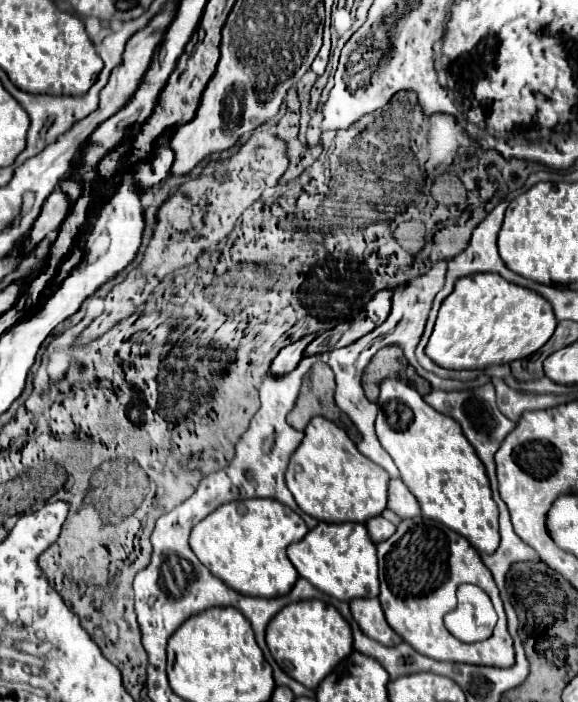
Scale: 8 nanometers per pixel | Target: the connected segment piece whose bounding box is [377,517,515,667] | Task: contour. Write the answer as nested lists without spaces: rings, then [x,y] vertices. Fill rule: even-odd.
[[[423,517],[403,519],[397,525],[397,531],[387,541],[377,545],[377,557],[379,557],[379,581],[381,581],[379,601],[385,611],[387,623],[417,653],[437,661],[459,661],[489,667],[513,665],[515,661],[513,639],[507,631],[507,619],[499,597],[499,589],[489,569],[483,565],[479,553],[469,545],[465,537],[431,519]],[[463,583],[473,583],[481,587],[489,595],[499,615],[493,635],[479,643],[459,641],[445,629],[443,623],[443,615],[455,609],[455,591]]]

